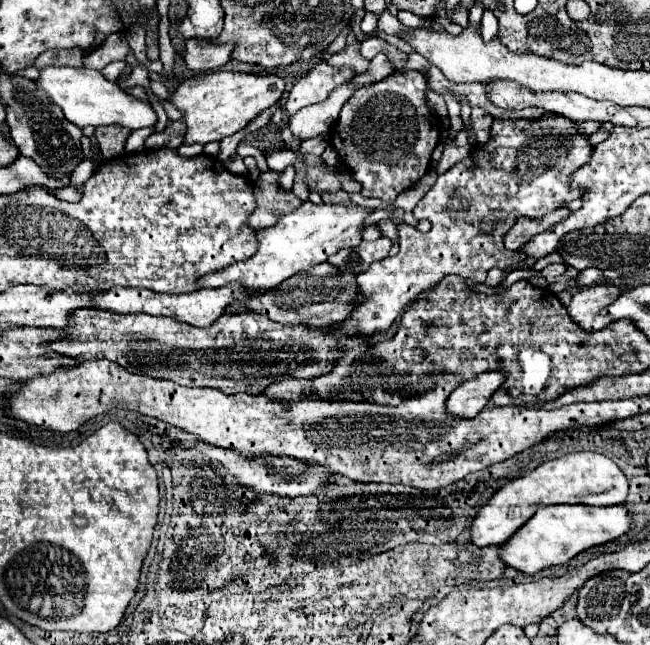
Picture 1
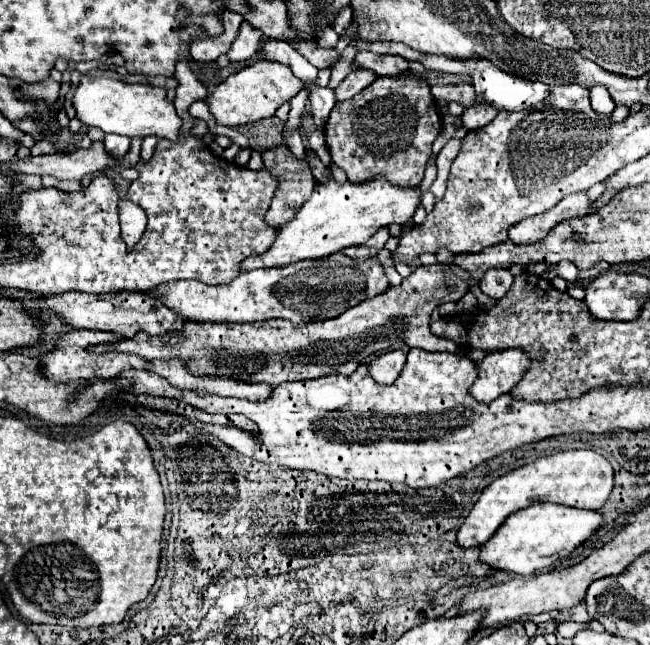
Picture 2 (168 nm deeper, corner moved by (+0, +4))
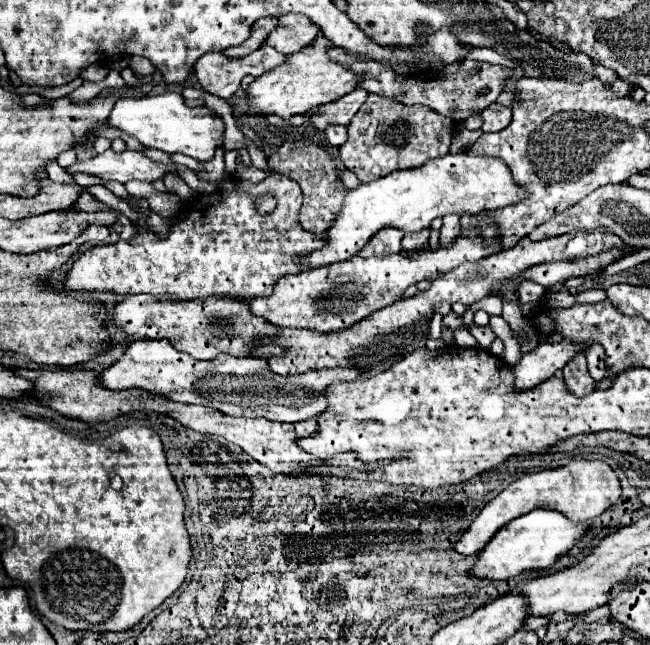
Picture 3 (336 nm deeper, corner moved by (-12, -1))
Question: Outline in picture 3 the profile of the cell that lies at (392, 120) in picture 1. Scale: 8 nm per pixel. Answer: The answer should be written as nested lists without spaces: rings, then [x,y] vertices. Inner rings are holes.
[[[370,93],[348,125],[348,141],[338,155],[346,169],[356,173],[362,183],[380,179],[398,169],[416,169],[448,153],[454,121],[424,105],[404,105],[390,97]]]

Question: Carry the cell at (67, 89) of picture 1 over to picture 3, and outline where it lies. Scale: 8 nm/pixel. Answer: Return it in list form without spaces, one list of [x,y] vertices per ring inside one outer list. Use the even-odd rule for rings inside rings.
[[[176,91],[144,97],[120,97],[108,117],[108,125],[126,131],[144,147],[154,147],[166,153],[184,153],[196,161],[212,159],[214,149],[222,145],[224,133],[224,123],[220,117],[210,113],[208,107],[188,107],[184,97]]]

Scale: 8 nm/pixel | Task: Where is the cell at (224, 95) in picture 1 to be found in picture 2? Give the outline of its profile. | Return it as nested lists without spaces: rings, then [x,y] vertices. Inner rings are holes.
[[[258,60],[240,72],[228,76],[208,98],[206,104],[216,118],[220,126],[238,126],[238,124],[248,124],[256,122],[262,118],[274,116],[274,112],[288,102],[292,96],[296,96],[304,88],[304,82],[292,74],[292,70],[284,64],[278,62],[268,62],[268,60]]]

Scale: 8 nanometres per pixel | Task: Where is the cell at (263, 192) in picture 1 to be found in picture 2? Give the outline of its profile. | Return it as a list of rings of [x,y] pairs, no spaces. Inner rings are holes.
[[[280,144],[280,146],[274,146],[274,148],[268,148],[268,150],[262,150],[262,160],[264,160],[264,168],[270,172],[270,174],[276,174],[276,178],[280,180],[280,186],[278,186],[278,192],[270,204],[270,210],[266,212],[266,222],[274,228],[282,228],[284,224],[288,224],[288,220],[292,220],[292,216],[296,216],[298,208],[302,208],[302,204],[308,200],[308,196],[312,194],[314,186],[316,186],[316,180],[310,172],[310,166],[296,158],[288,146]]]

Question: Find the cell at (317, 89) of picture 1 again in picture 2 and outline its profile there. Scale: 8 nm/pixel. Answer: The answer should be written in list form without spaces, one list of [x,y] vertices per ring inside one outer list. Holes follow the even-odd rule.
[[[358,52],[354,58],[356,66],[364,66],[368,70],[374,70],[380,76],[390,76],[390,74],[402,74],[408,72],[408,62],[400,56],[382,56],[374,52]]]

